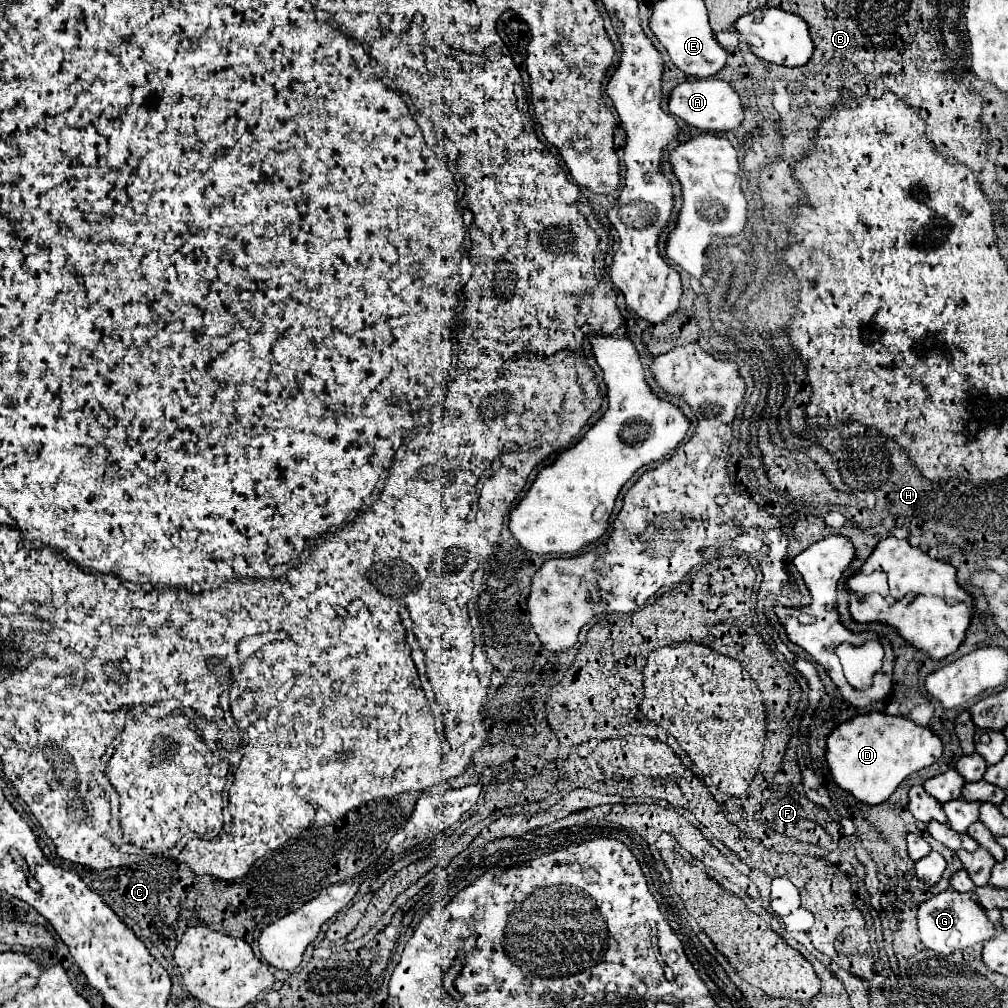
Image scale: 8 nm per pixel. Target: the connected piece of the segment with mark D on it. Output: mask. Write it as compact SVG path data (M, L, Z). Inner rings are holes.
M885 712L859 714L827 736L827 764L831 778L857 800L865 804L885 802L895 788L913 772L931 766L943 754L943 742L937 732L919 726L905 716Z

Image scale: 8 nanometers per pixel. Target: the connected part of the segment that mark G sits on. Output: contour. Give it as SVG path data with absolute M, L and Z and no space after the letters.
M957 890L941 892L929 898L927 902L923 902L917 912L917 926L923 946L941 954L951 954L955 950L969 948L977 942L987 942L995 936L995 928L987 918L987 912L979 906L975 894L971 892L961 894Z

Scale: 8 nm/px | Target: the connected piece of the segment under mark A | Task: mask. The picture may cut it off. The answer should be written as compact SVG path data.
M705 78L705 80L693 80L679 84L669 98L669 112L683 122L709 132L729 132L741 126L743 122L743 104L737 94L737 90L719 78Z

